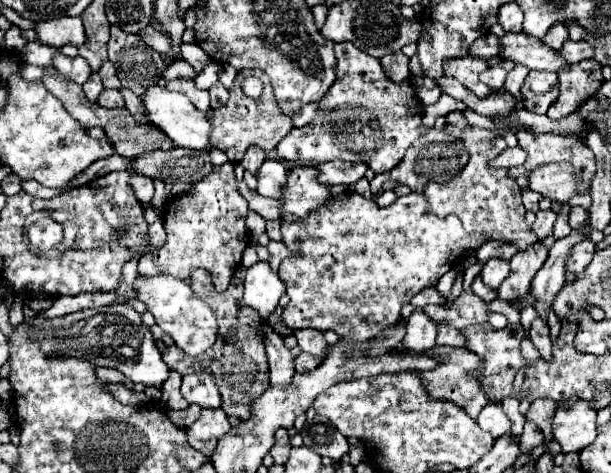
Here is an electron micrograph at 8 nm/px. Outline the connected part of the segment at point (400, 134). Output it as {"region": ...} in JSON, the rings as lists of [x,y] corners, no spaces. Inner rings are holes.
{"region":[[[351,42],[335,44],[337,78],[327,96],[319,100],[319,116],[303,128],[293,128],[279,144],[277,154],[287,162],[319,164],[329,160],[365,162],[375,174],[389,172],[403,158],[405,150],[415,142],[423,116],[419,100],[409,80],[391,82],[381,70],[379,60],[361,52]],[[355,156],[355,158],[335,158]]]}

